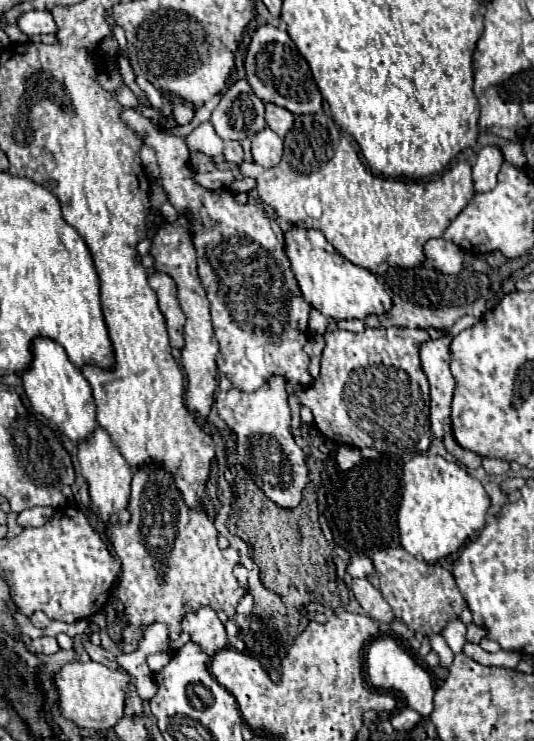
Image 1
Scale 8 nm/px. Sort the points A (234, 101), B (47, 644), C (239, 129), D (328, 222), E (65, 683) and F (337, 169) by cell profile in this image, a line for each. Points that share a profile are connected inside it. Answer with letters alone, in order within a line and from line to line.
A C
B
D F
E

